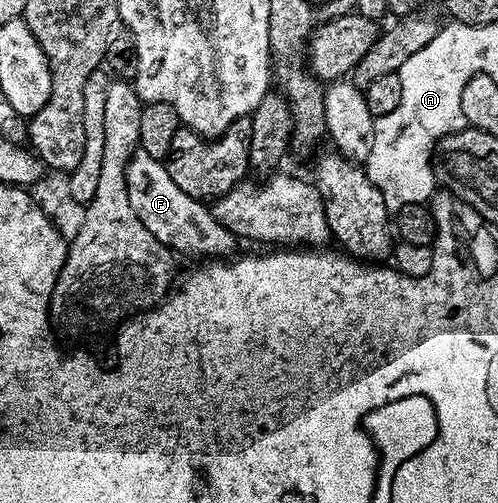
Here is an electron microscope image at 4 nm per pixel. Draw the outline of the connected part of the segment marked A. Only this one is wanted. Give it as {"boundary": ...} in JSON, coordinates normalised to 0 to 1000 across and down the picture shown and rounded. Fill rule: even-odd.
{"boundary":[[[884,60],[797,141],[807,161],[805,205],[771,237],[753,237],[749,288],[731,324],[737,354],[767,384],[783,421],[865,396],[880,374],[871,346],[873,294],[894,268],[938,256],[924,175],[934,175],[928,151],[936,135],[956,127],[944,95],[948,68],[890,68]]]}

